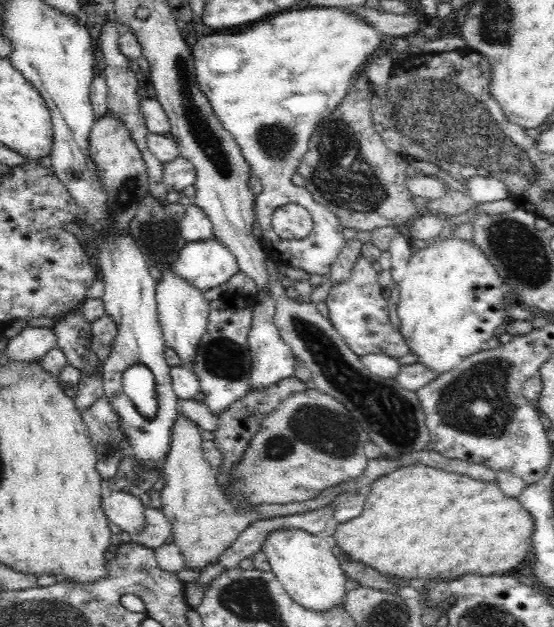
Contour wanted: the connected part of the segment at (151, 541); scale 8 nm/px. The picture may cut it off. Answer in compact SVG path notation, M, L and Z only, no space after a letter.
M148 506L145 511L145 517L146 527L144 527L144 533L134 535L132 542L153 550L170 542L172 524L170 524L170 520L164 515L162 509Z

